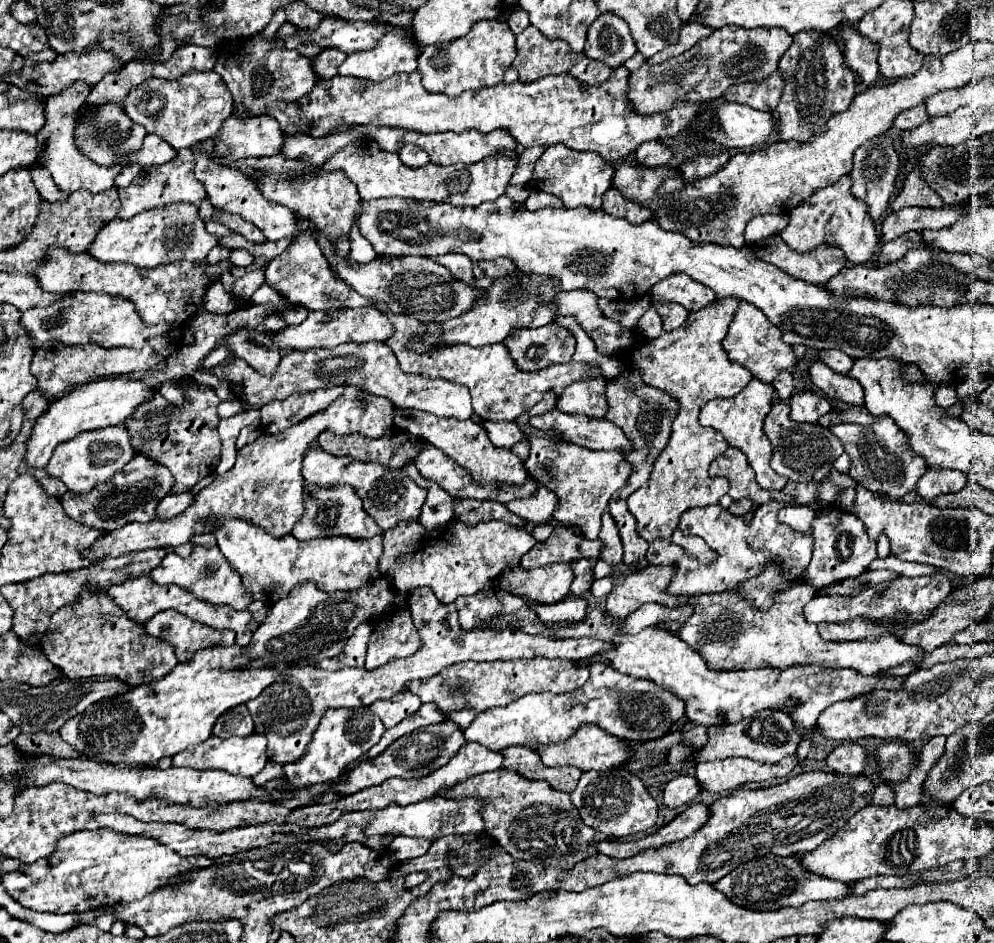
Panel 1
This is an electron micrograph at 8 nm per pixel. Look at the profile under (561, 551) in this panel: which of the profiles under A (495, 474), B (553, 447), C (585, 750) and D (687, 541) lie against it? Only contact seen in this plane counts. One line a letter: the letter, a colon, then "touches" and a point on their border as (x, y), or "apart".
A: apart
B: touches (576, 530)
C: apart
D: apart

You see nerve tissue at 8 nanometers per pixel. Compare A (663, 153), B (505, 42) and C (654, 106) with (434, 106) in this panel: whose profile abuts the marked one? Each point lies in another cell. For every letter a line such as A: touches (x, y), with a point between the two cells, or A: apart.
A: touches (645, 142)
B: touches (447, 94)
C: touches (657, 112)

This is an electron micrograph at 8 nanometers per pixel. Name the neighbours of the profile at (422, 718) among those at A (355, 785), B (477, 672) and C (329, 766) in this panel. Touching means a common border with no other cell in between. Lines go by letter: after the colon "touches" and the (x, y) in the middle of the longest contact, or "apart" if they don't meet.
A: touches (391, 744)
B: touches (436, 706)
C: touches (373, 744)

